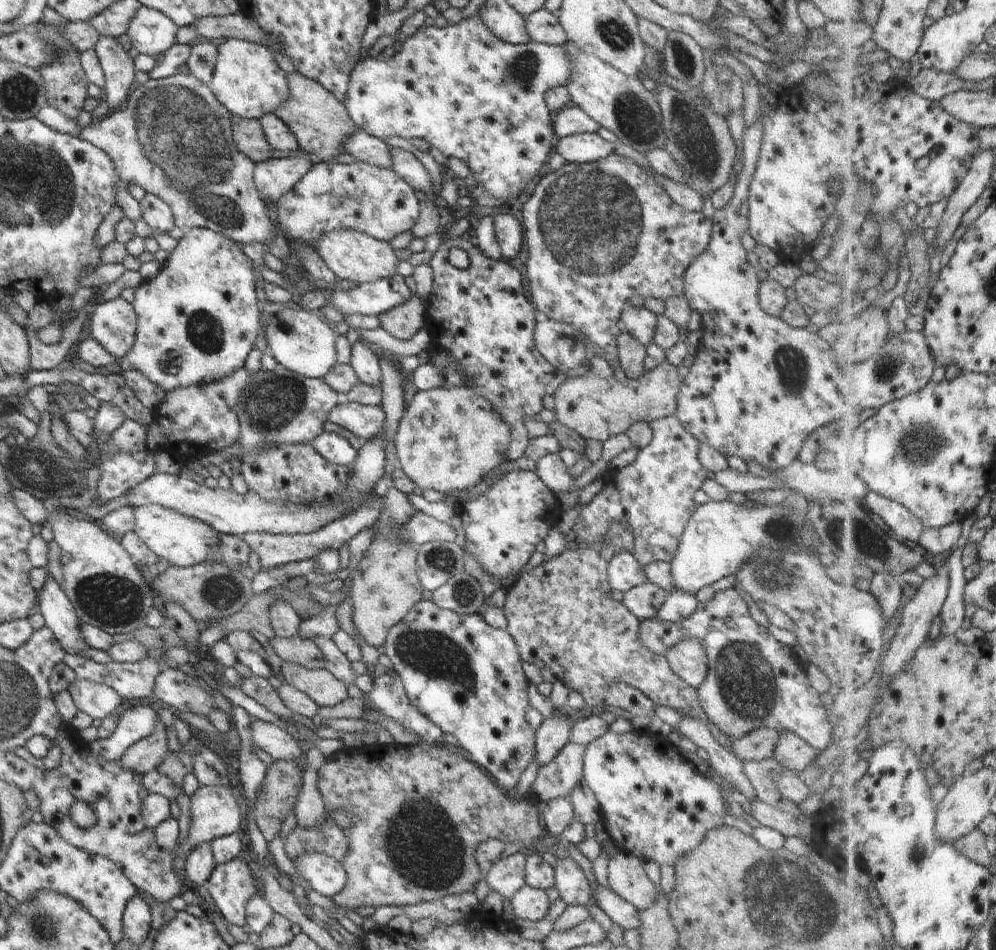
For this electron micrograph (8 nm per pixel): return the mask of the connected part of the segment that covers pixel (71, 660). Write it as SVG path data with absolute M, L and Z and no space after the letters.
M67 653L62 662L68 665L78 680L105 684L116 690L125 703L150 701L154 680L161 672L159 664L149 657L140 662L100 664L86 657Z

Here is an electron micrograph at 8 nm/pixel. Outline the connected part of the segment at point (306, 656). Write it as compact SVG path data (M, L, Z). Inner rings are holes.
M268 638L270 648L284 662L294 662L307 669L326 669L326 660L320 648L310 639L296 638Z

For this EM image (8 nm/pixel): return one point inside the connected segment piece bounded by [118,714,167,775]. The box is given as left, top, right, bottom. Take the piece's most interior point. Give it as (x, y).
(142, 757)

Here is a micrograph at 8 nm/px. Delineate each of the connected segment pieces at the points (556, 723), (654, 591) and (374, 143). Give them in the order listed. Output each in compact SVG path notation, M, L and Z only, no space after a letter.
M567 716L551 717L542 722L542 726L535 731L537 749L535 752L538 767L552 762L552 758L570 743L570 728L572 721Z
M647 581L624 592L622 603L642 622L656 617L656 612L666 603L670 593Z
M360 129L350 134L342 144L344 152L353 156L358 162L392 169L392 158L390 158L388 146L384 140L370 136Z

